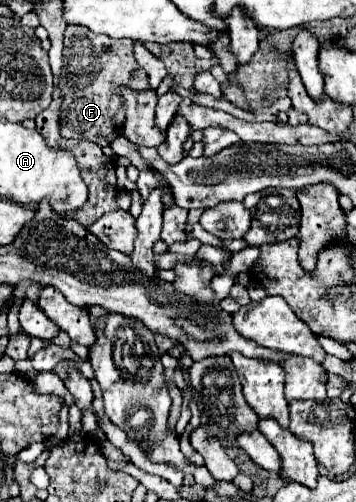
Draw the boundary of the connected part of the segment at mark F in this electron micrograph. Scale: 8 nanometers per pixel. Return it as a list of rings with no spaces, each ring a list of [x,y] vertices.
[[[68,25],[64,33],[64,65],[62,65],[62,95],[64,103],[60,109],[62,137],[66,139],[88,139],[106,147],[114,137],[120,135],[124,113],[118,97],[120,85],[128,83],[132,89],[148,89],[148,77],[136,65],[132,57],[130,39],[112,39],[96,35],[84,27]]]

